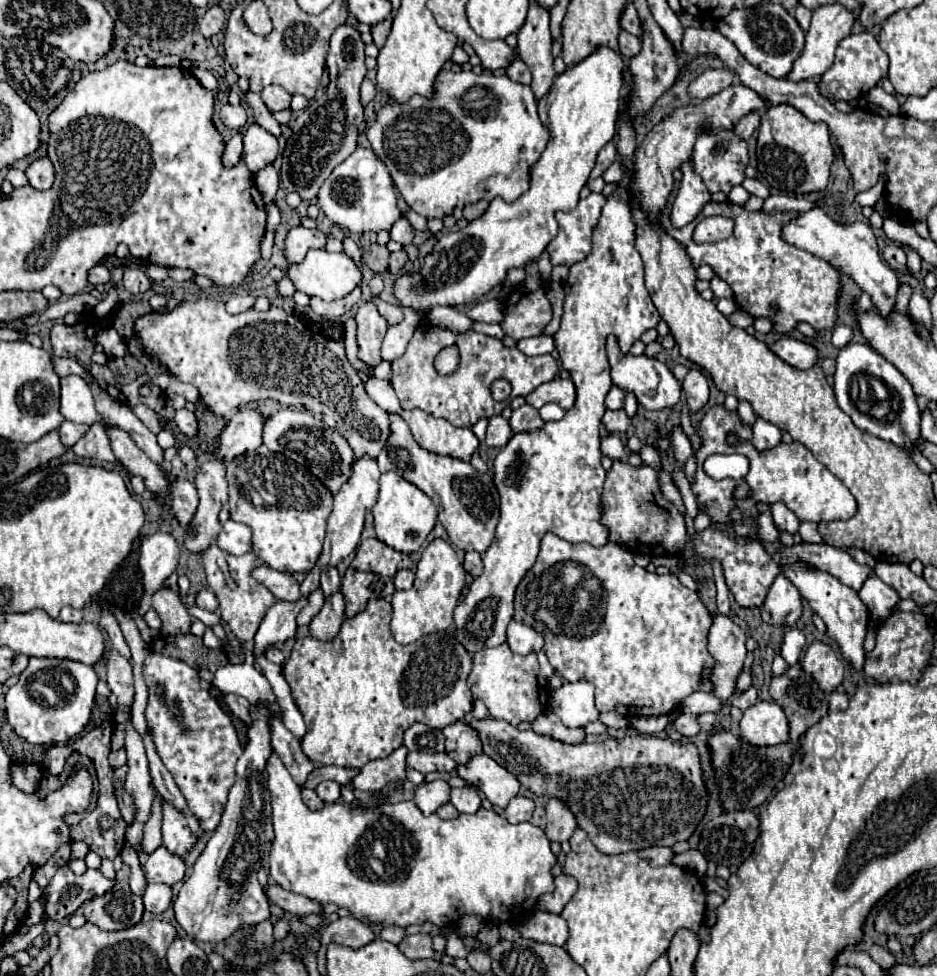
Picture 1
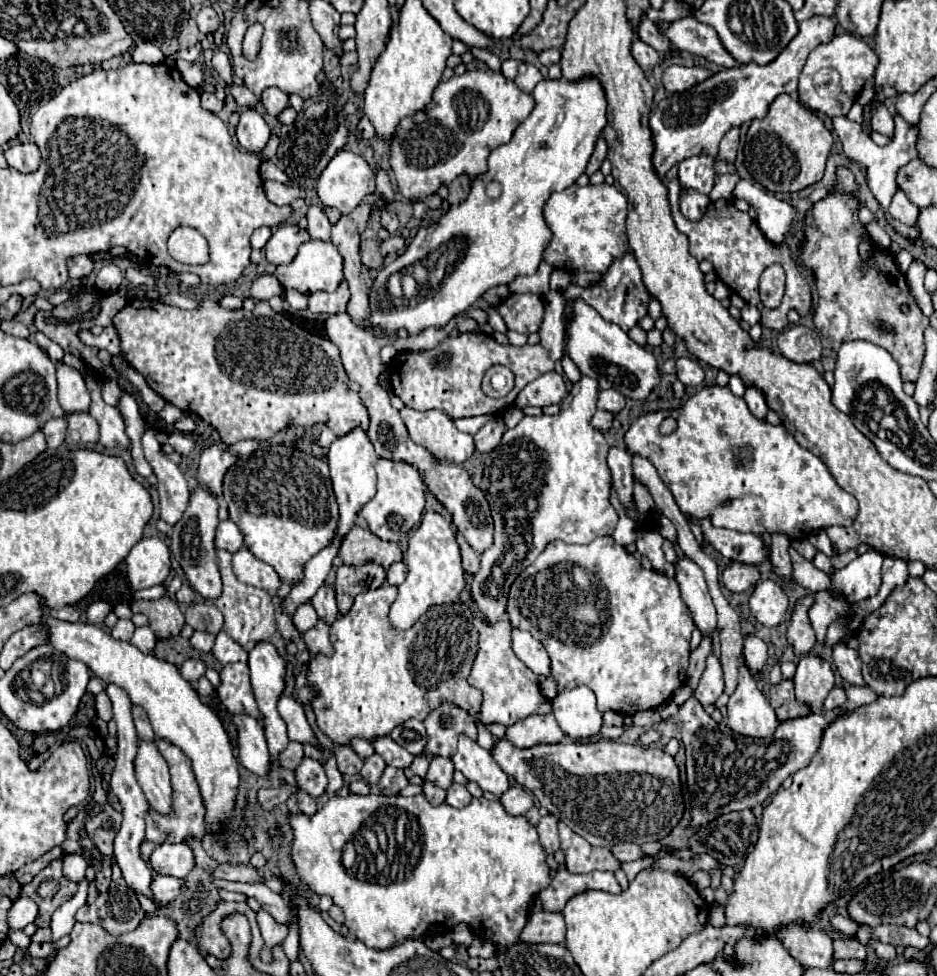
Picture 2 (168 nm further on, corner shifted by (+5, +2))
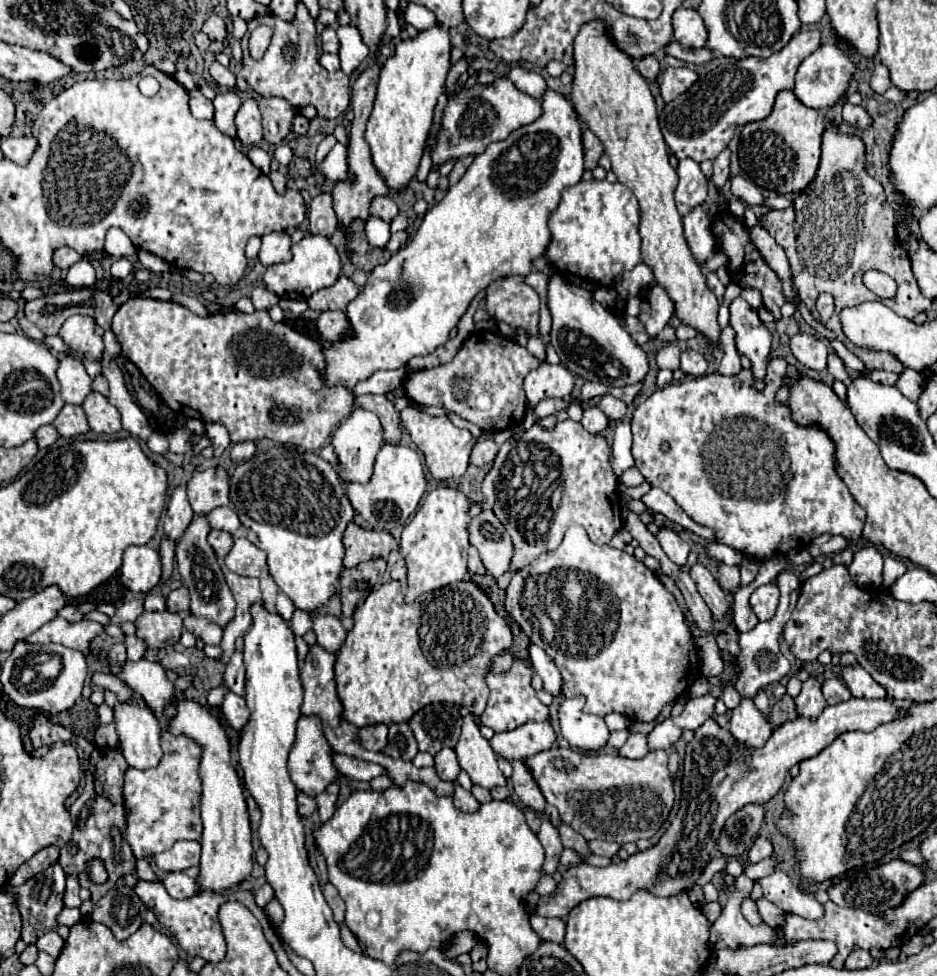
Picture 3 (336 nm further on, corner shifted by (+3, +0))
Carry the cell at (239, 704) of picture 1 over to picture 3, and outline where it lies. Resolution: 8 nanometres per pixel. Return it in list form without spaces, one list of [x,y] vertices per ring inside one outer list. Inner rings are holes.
[[[236,651],[226,665],[224,685],[236,695],[244,695],[244,681],[246,681],[246,669],[244,669],[244,661],[242,661],[242,653]]]

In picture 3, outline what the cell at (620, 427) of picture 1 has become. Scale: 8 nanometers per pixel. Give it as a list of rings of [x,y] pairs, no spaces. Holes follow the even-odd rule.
[[[590,407],[584,411],[584,417],[582,417],[582,427],[588,431],[588,433],[602,433],[606,427],[610,425],[608,417],[598,409],[598,407]]]

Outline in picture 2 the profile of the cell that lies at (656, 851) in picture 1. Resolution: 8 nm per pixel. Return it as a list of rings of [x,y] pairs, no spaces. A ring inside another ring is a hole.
[[[618,843],[618,845],[612,845],[610,847],[612,855],[618,859],[618,861],[636,861],[642,857],[642,849],[634,843]]]

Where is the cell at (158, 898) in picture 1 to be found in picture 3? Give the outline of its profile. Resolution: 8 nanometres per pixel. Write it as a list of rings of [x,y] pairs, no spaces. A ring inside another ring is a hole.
[[[168,873],[162,883],[174,899],[186,899],[200,893],[200,885],[196,883],[196,879],[190,879],[186,873]]]

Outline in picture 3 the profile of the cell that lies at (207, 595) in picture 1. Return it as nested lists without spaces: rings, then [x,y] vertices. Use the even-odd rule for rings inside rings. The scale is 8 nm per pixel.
[[[182,585],[180,589],[172,591],[168,597],[166,597],[166,607],[174,613],[182,613],[182,611],[188,611],[190,609],[190,599],[188,599],[188,589]]]

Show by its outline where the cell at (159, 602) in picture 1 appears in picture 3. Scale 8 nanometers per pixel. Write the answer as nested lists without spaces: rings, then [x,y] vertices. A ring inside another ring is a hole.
[[[144,611],[136,619],[136,635],[146,641],[148,647],[168,647],[180,641],[182,617],[172,611]]]

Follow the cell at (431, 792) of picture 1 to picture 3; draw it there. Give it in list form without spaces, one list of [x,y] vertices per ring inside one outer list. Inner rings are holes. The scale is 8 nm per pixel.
[[[442,749],[434,755],[434,769],[440,775],[440,779],[444,781],[456,781],[458,773],[460,773],[460,765],[456,761],[456,753],[454,749]]]

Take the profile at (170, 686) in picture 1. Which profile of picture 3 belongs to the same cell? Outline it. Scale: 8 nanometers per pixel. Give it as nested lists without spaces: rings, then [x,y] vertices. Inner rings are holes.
[[[162,731],[162,751],[164,757],[156,769],[128,769],[124,777],[124,807],[128,821],[126,839],[134,851],[134,857],[152,857],[170,849],[178,839],[202,839],[198,743],[188,737],[174,737],[172,733]]]

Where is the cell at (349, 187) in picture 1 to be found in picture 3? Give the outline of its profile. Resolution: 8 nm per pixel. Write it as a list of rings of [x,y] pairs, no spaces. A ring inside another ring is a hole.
[[[336,143],[332,147],[332,151],[326,155],[324,163],[320,165],[320,171],[332,183],[340,183],[344,179],[352,179],[352,175],[348,175],[348,149],[344,145]]]

